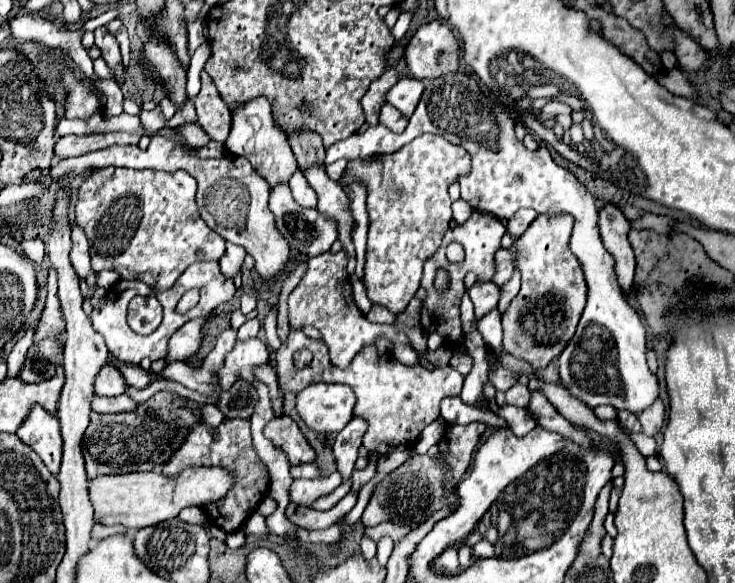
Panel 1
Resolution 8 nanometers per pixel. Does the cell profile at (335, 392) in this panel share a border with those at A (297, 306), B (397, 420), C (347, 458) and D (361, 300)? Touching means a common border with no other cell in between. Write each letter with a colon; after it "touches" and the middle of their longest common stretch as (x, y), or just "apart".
A: apart
B: touches (335, 383)
C: touches (344, 425)
D: apart

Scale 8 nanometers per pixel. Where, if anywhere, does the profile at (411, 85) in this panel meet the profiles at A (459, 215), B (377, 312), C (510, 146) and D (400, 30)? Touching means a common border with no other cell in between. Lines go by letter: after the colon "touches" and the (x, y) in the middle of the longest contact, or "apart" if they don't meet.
A: apart
B: apart
C: touches (419, 100)
D: apart

